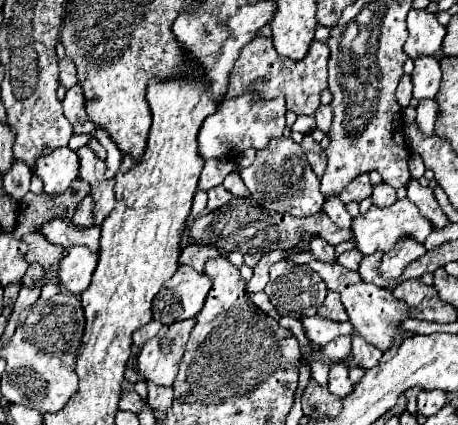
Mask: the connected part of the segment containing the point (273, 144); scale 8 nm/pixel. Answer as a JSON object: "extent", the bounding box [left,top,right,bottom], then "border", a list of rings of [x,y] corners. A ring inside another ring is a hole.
{"extent":[241,137,325,217],"border":[[[289,137],[271,139],[265,149],[257,151],[255,161],[241,171],[241,179],[251,191],[251,199],[269,211],[307,217],[319,213],[325,201],[319,191],[319,179],[313,173],[301,145]]]}

